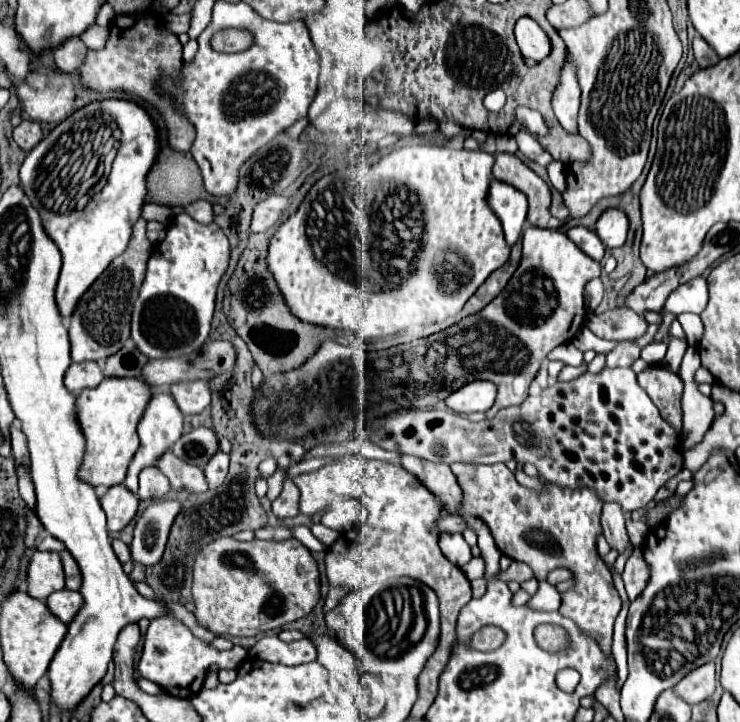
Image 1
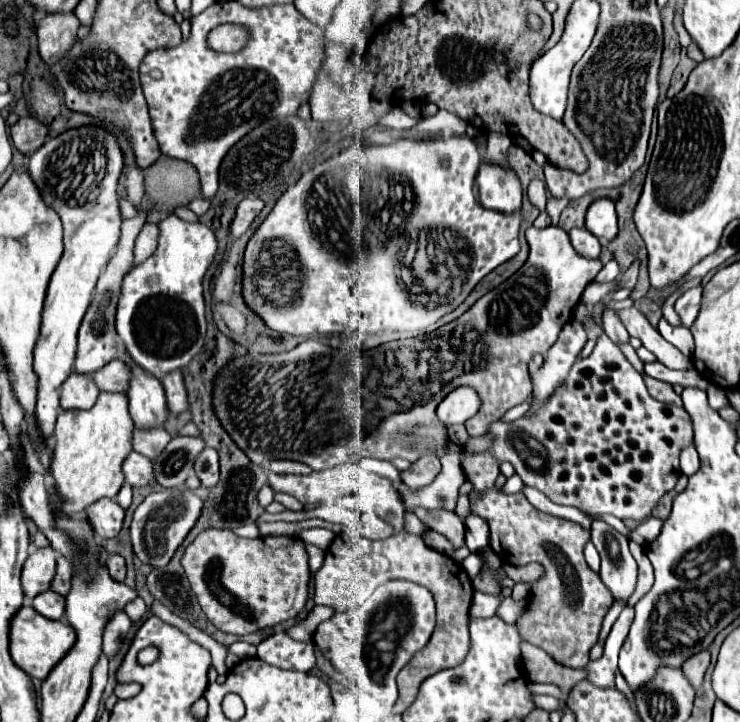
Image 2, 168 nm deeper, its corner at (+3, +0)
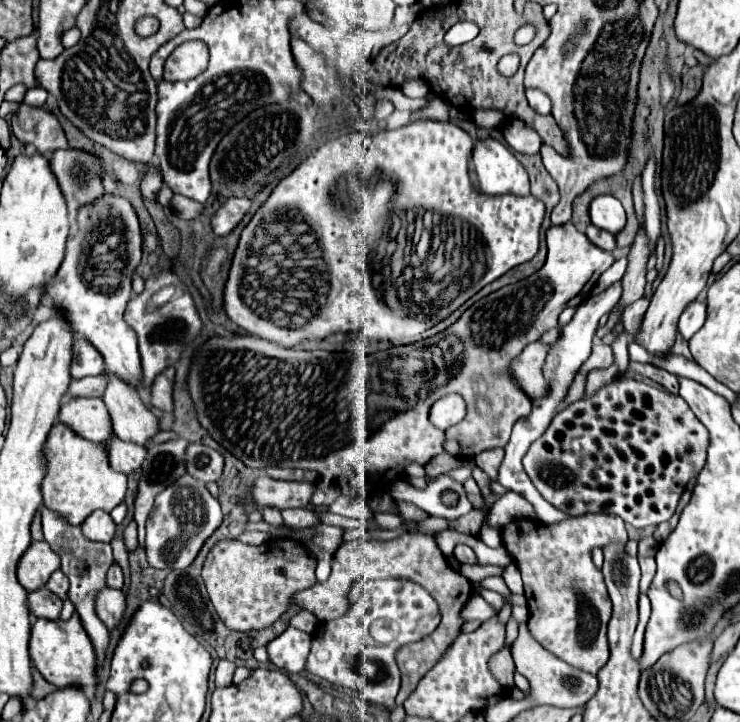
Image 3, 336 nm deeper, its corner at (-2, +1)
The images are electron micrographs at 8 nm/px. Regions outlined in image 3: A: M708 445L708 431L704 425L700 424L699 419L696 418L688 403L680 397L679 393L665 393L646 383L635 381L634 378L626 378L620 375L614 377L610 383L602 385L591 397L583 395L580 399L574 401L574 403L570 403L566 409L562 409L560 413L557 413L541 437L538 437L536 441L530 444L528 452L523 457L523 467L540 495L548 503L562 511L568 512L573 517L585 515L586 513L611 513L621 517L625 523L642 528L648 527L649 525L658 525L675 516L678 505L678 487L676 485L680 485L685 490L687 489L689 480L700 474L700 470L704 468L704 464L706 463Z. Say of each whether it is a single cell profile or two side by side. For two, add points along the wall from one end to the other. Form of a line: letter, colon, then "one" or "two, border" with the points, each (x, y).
A: one

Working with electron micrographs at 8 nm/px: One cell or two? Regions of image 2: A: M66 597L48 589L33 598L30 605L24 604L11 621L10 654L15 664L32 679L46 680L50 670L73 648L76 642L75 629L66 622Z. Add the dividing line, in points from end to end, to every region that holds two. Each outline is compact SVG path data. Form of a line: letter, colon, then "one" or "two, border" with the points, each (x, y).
A: two, border (29, 605), (47, 618), (64, 619)

